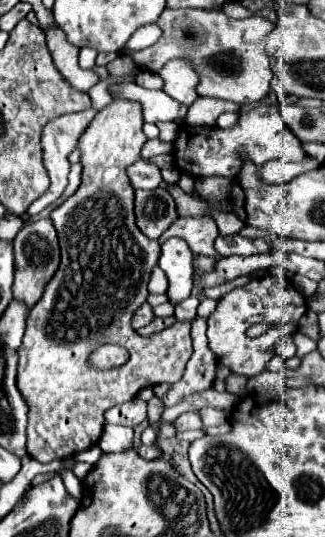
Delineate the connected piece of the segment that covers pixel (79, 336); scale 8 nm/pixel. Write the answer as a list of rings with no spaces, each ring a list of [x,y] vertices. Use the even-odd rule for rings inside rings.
[[[113,98],[113,102],[109,106],[105,106],[103,110],[99,110],[99,114],[93,118],[93,122],[87,126],[87,130],[81,134],[79,138],[79,150],[81,150],[81,166],[83,166],[83,172],[81,172],[81,184],[79,188],[75,190],[73,196],[69,196],[61,206],[57,206],[53,212],[51,212],[51,220],[53,220],[53,226],[59,234],[59,246],[61,246],[61,264],[57,268],[57,274],[53,274],[53,278],[49,280],[49,286],[45,286],[45,294],[41,296],[41,300],[37,302],[37,306],[33,306],[29,318],[27,318],[27,332],[23,336],[23,344],[19,348],[19,368],[17,368],[17,388],[21,390],[23,398],[27,400],[29,404],[29,426],[27,426],[27,452],[29,456],[33,456],[35,460],[39,462],[51,462],[51,460],[61,460],[65,456],[71,456],[71,454],[77,454],[81,450],[87,450],[91,448],[93,444],[97,444],[101,432],[103,432],[103,412],[115,404],[121,404],[121,402],[127,402],[131,398],[137,396],[137,392],[145,386],[155,386],[155,384],[161,384],[161,382],[177,382],[181,376],[183,376],[183,370],[185,370],[185,362],[189,360],[189,356],[193,354],[193,346],[191,346],[191,334],[189,334],[189,326],[191,326],[191,320],[187,322],[177,322],[173,324],[171,328],[165,328],[161,332],[155,332],[153,336],[139,336],[133,328],[131,328],[131,316],[133,312],[137,310],[137,306],[141,306],[145,300],[147,300],[147,282],[149,282],[149,276],[153,272],[153,266],[157,264],[157,258],[159,258],[159,244],[151,238],[145,238],[141,234],[141,230],[135,226],[135,214],[133,214],[133,186],[127,178],[127,166],[135,164],[137,160],[141,160],[139,152],[145,144],[147,136],[143,134],[143,116],[141,116],[141,106],[137,102],[129,102],[129,100],[119,100],[119,98]],[[103,344],[119,344],[123,348],[127,348],[129,352],[129,360],[121,366],[115,366],[115,370],[97,370],[97,368],[91,368],[89,364],[89,356],[93,354],[93,350],[97,350],[99,346]]]

